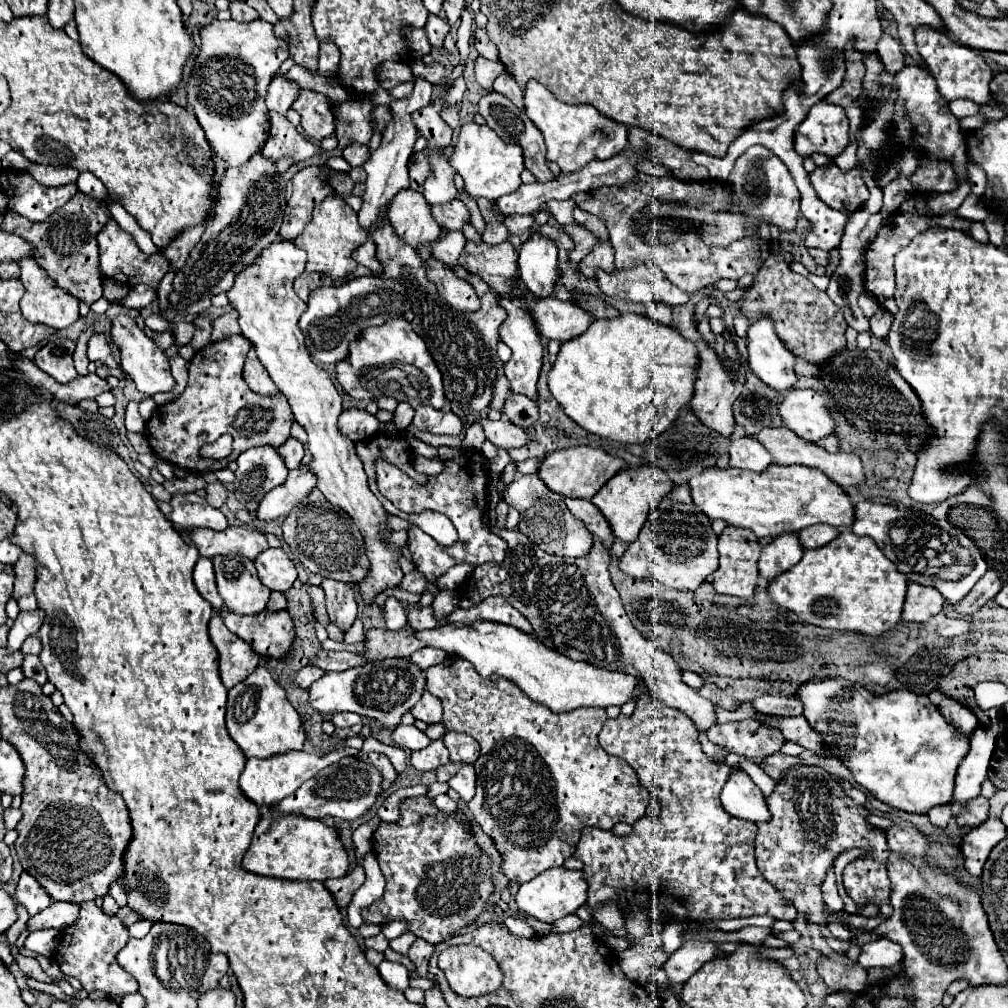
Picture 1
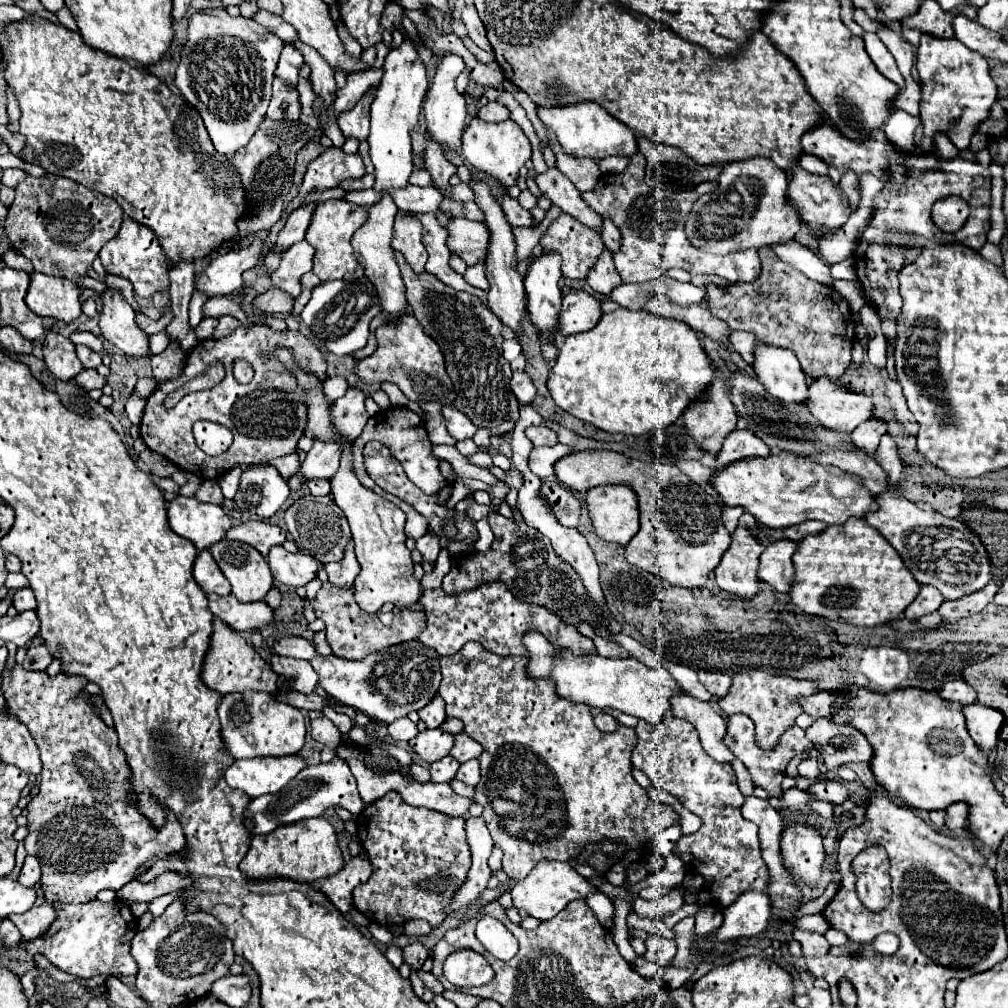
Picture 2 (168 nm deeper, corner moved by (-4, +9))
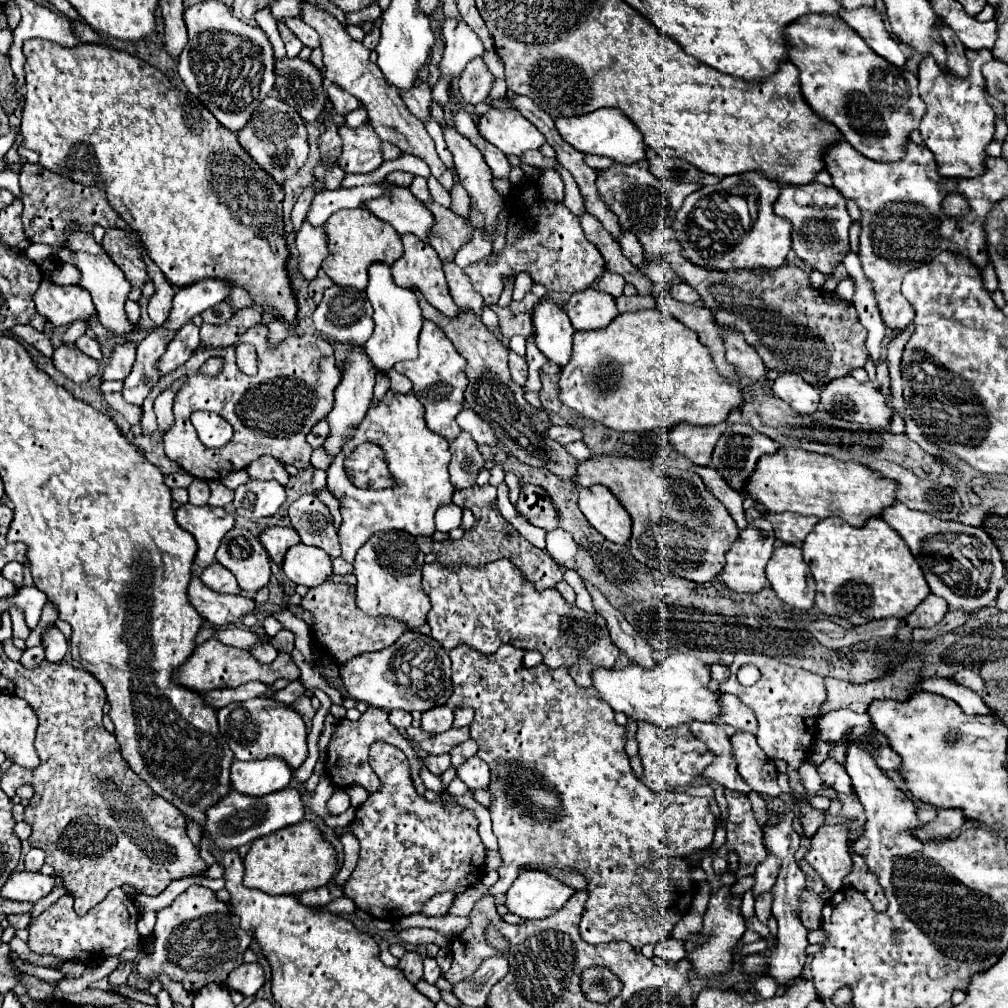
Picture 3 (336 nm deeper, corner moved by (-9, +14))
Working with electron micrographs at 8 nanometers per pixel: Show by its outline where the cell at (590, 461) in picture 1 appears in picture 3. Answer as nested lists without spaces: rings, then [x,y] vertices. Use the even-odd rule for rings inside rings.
[[[598,456],[598,458],[590,458],[578,466],[578,474],[576,474],[574,482],[580,484],[582,488],[592,486],[592,484],[602,484],[616,498],[620,498],[622,508],[626,508],[626,512],[632,518],[632,538],[630,538],[628,546],[630,546],[630,554],[638,562],[642,562],[650,568],[672,572],[674,576],[692,580],[698,584],[710,582],[712,578],[716,578],[722,572],[724,556],[740,532],[736,522],[728,514],[726,506],[704,486],[702,478],[694,472],[676,472],[674,478],[670,480],[662,472],[662,468],[656,466],[652,460]]]

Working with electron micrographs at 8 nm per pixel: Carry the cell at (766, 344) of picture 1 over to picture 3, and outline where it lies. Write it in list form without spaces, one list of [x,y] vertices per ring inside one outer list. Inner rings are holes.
[[[780,374],[780,378],[772,384],[772,392],[800,414],[812,414],[820,408],[818,390],[806,384],[798,374]]]

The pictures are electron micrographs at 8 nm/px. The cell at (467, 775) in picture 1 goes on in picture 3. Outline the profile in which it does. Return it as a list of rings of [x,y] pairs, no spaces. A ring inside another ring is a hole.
[[[472,756],[470,760],[466,760],[460,768],[458,768],[458,776],[462,778],[462,782],[474,792],[478,788],[488,788],[490,784],[490,768],[484,760],[480,760],[478,756]]]

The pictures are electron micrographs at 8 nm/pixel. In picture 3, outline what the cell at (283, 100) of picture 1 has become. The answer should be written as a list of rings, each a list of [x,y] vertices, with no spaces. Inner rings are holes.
[[[278,22],[278,30],[280,30],[280,36],[282,36],[282,42],[284,42],[284,46],[286,46],[286,56],[288,58],[292,58],[292,56],[296,56],[300,50],[302,50],[302,42],[294,36],[294,32],[286,26],[286,24],[282,24],[282,22]]]

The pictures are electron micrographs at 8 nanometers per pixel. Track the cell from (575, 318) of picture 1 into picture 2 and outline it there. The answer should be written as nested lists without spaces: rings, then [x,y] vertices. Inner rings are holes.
[[[571,289],[563,297],[563,307],[559,313],[557,333],[567,337],[573,333],[589,331],[601,319],[601,301],[587,291]]]

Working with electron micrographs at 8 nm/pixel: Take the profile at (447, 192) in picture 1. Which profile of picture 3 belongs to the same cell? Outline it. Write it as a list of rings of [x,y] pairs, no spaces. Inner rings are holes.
[[[444,18],[442,24],[442,36],[444,36],[444,58],[440,62],[440,82],[432,88],[432,100],[440,104],[442,108],[450,108],[450,82],[454,76],[458,76],[464,66],[480,56],[480,38],[472,32],[472,28],[462,18]]]

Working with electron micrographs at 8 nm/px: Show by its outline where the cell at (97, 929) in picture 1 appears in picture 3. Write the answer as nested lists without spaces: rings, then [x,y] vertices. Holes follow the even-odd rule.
[[[114,888],[108,892],[108,896],[96,904],[86,916],[76,916],[74,908],[74,896],[68,892],[64,894],[60,900],[56,900],[52,906],[48,906],[38,918],[34,918],[28,926],[28,946],[32,952],[36,954],[52,954],[52,956],[58,956],[62,960],[82,960],[82,962],[92,962],[92,960],[98,960],[98,958],[108,958],[108,956],[116,956],[120,954],[122,950],[126,948],[134,948],[138,946],[140,948],[140,934],[136,930],[136,922],[140,918],[140,912],[134,904],[132,898],[128,898],[122,888]]]

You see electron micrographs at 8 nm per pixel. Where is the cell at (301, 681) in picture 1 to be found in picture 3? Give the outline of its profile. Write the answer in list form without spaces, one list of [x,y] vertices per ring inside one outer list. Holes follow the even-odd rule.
[[[258,642],[254,646],[248,648],[248,652],[260,660],[260,662],[272,662],[276,656],[278,656],[278,650],[272,646],[272,644],[266,644],[266,642]]]

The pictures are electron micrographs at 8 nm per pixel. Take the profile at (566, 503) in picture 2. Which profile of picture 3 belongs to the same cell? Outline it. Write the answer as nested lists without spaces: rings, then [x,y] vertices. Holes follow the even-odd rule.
[[[524,486],[520,492],[520,498],[516,502],[516,510],[534,526],[544,530],[554,530],[558,524],[556,508],[552,506],[552,500],[548,494],[538,486]]]

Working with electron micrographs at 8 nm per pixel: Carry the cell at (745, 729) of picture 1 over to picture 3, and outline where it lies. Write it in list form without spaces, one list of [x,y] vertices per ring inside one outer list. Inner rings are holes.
[[[736,732],[732,742],[732,756],[736,760],[736,770],[748,782],[748,786],[764,796],[780,796],[780,786],[776,784],[774,760],[768,760],[758,746],[756,738],[748,732]]]

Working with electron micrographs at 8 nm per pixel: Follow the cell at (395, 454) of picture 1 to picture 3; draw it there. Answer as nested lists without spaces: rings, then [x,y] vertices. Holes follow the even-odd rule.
[[[388,390],[384,394],[384,398],[378,402],[378,406],[370,408],[362,420],[362,424],[356,426],[356,432],[348,438],[348,442],[344,444],[342,452],[336,454],[334,462],[330,464],[330,468],[326,470],[328,476],[328,490],[334,494],[334,498],[340,502],[340,512],[342,512],[342,526],[340,526],[340,546],[342,546],[342,558],[346,562],[354,562],[354,556],[358,552],[358,548],[376,532],[386,532],[386,530],[404,530],[412,536],[432,536],[434,534],[434,514],[440,506],[450,504],[452,502],[452,494],[454,488],[450,484],[450,475],[448,466],[450,464],[450,449],[448,440],[444,440],[442,436],[436,436],[434,432],[430,432],[424,424],[424,406],[418,402],[418,398],[408,392],[408,394],[398,394]],[[364,442],[372,442],[376,446],[380,446],[384,450],[384,462],[388,464],[388,472],[394,480],[394,484],[390,488],[384,490],[360,490],[356,488],[346,472],[344,472],[344,458],[346,454],[350,454],[356,446],[364,444]]]

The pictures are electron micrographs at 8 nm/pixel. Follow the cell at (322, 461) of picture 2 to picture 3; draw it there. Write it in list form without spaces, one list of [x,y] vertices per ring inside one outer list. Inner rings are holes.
[[[352,344],[344,364],[344,376],[342,376],[342,382],[336,386],[334,390],[334,396],[336,396],[336,402],[334,402],[334,408],[332,412],[328,414],[328,424],[330,424],[330,436],[328,440],[324,442],[324,448],[328,450],[328,454],[334,458],[342,444],[348,440],[348,436],[354,432],[354,426],[360,424],[360,420],[364,418],[364,412],[370,408],[370,400],[372,400],[372,388],[374,388],[374,378],[376,378],[376,370],[374,366],[370,364],[366,352],[364,352],[364,346],[360,344]]]

